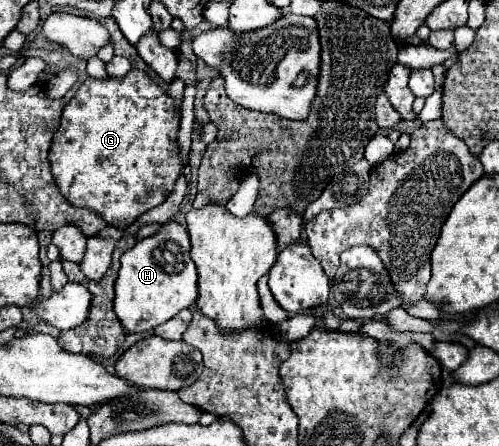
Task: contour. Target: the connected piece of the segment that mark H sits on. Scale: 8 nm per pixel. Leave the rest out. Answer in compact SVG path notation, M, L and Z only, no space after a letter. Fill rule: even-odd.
M171 220L167 224L161 224L161 230L149 238L139 240L131 250L127 250L121 256L121 268L119 276L115 280L115 314L121 320L121 326L125 332L147 332L155 326L171 320L175 314L179 314L185 308L191 308L197 298L197 266L193 264L189 256L189 234L187 230Z

